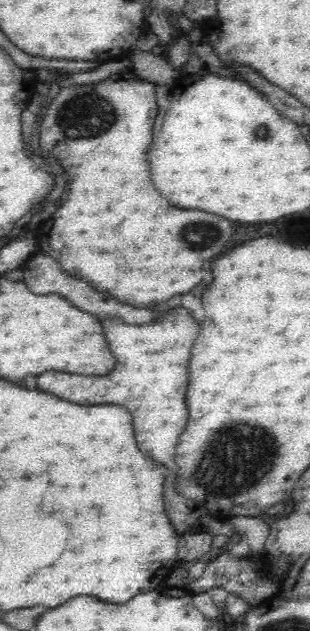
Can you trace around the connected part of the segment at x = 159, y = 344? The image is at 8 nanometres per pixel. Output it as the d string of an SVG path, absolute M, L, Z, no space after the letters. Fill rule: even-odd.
M175 310L171 316L155 322L155 324L147 324L147 326L139 326L139 328L131 328L127 324L123 324L121 320L117 320L117 324L107 324L105 328L105 336L109 340L109 346L113 350L113 356L117 358L117 370L111 372L109 376L71 376L71 374L61 374L61 372L45 372L37 376L37 388L51 392L55 396L61 396L63 400L69 400L73 404L85 404L85 406L95 406L95 404L119 404L123 408L127 408L133 414L133 430L135 430L135 438L137 438L137 446L143 452L143 456L153 458L155 462L167 466L167 468L175 468L175 446L179 442L181 432L185 430L187 424L187 400L185 400L185 392L187 392L187 378L189 378L189 352L191 346L197 338L199 326L191 320L191 316L185 310Z

